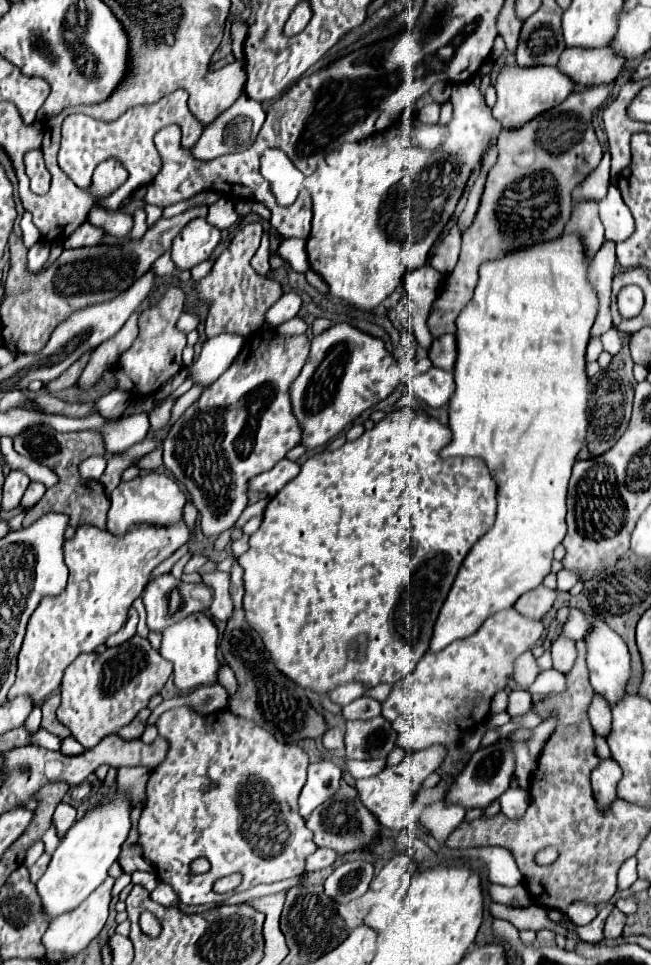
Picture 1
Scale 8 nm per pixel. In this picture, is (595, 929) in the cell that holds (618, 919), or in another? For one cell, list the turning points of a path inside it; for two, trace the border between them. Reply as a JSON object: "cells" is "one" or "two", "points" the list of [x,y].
{"cells":"two","points":[[607,941],[604,933],[605,920],[607,920],[607,916],[609,916],[609,914],[613,912],[613,908],[616,907]]}

